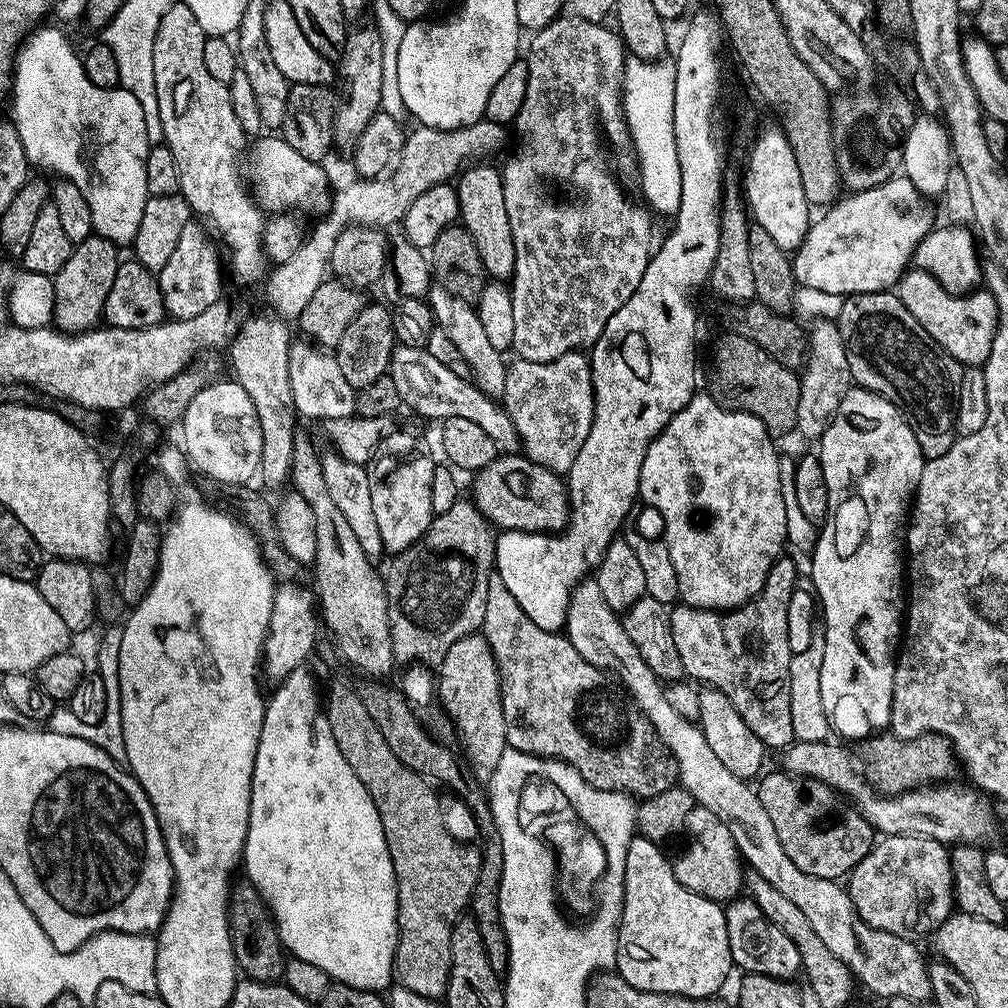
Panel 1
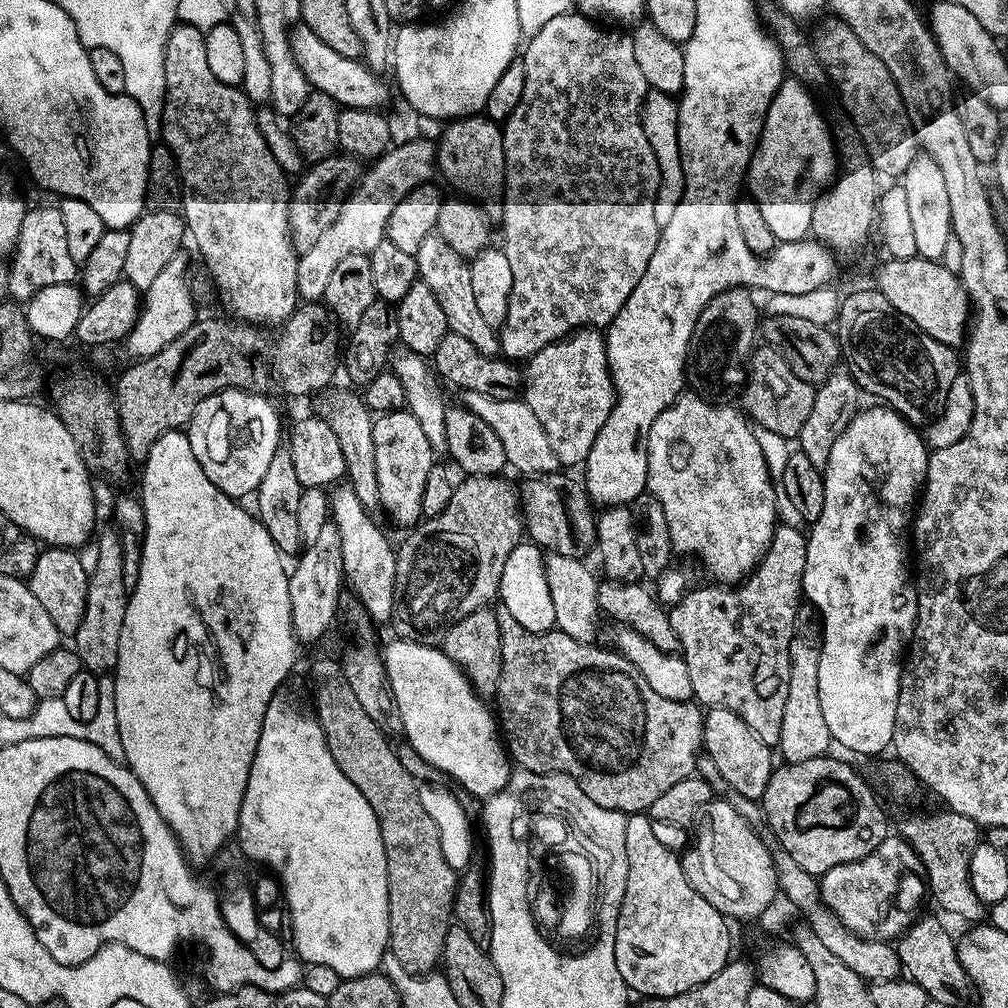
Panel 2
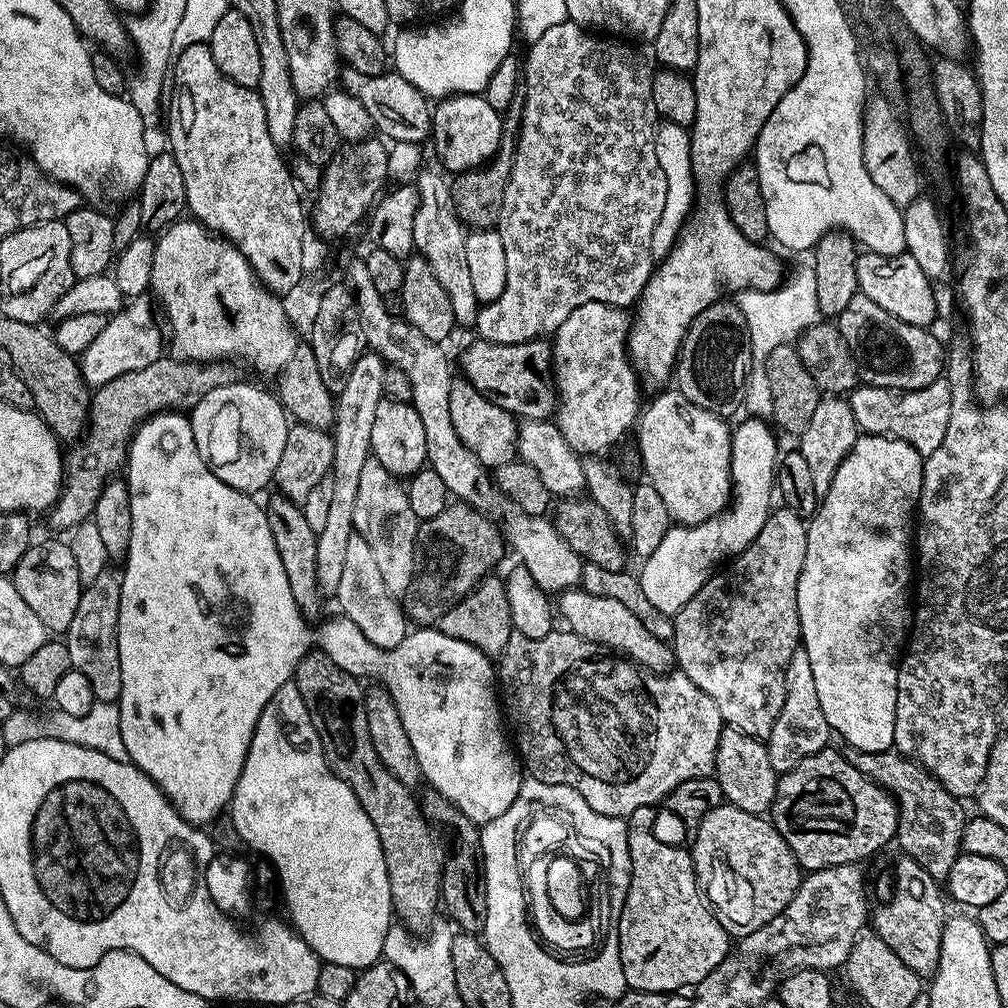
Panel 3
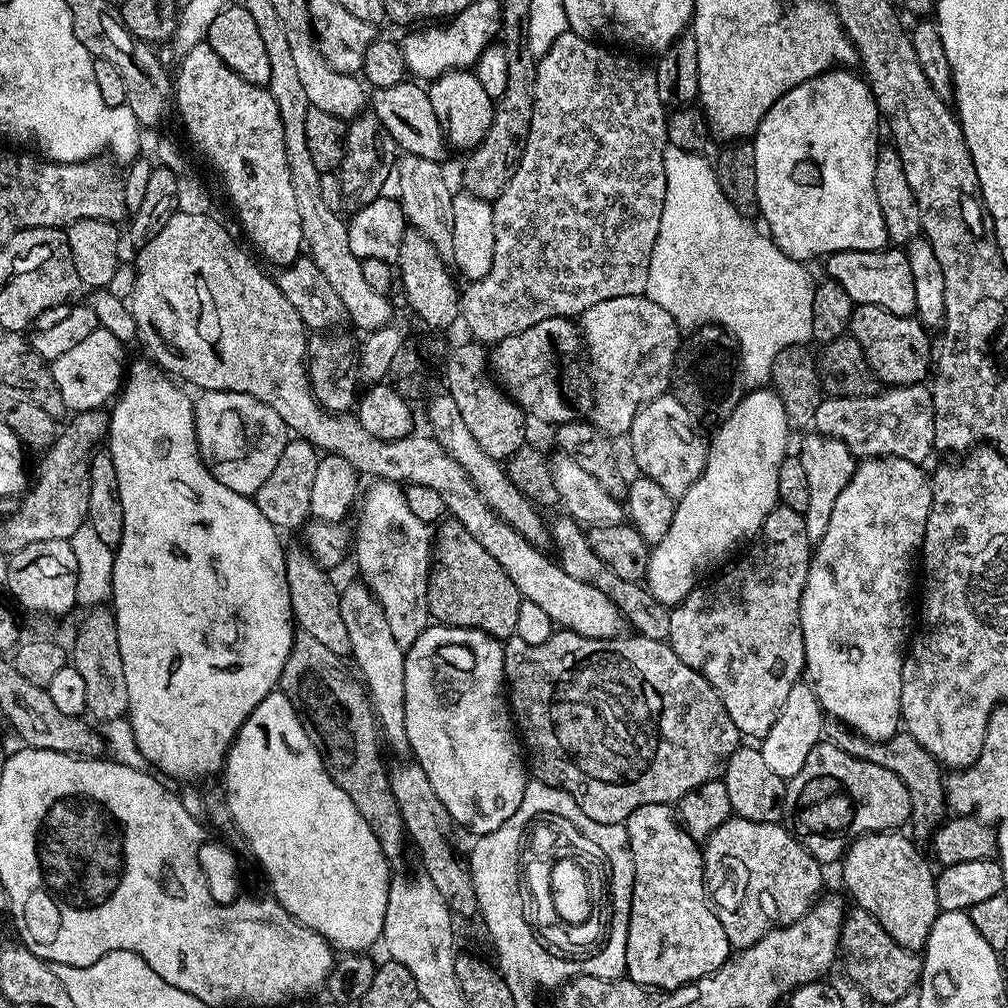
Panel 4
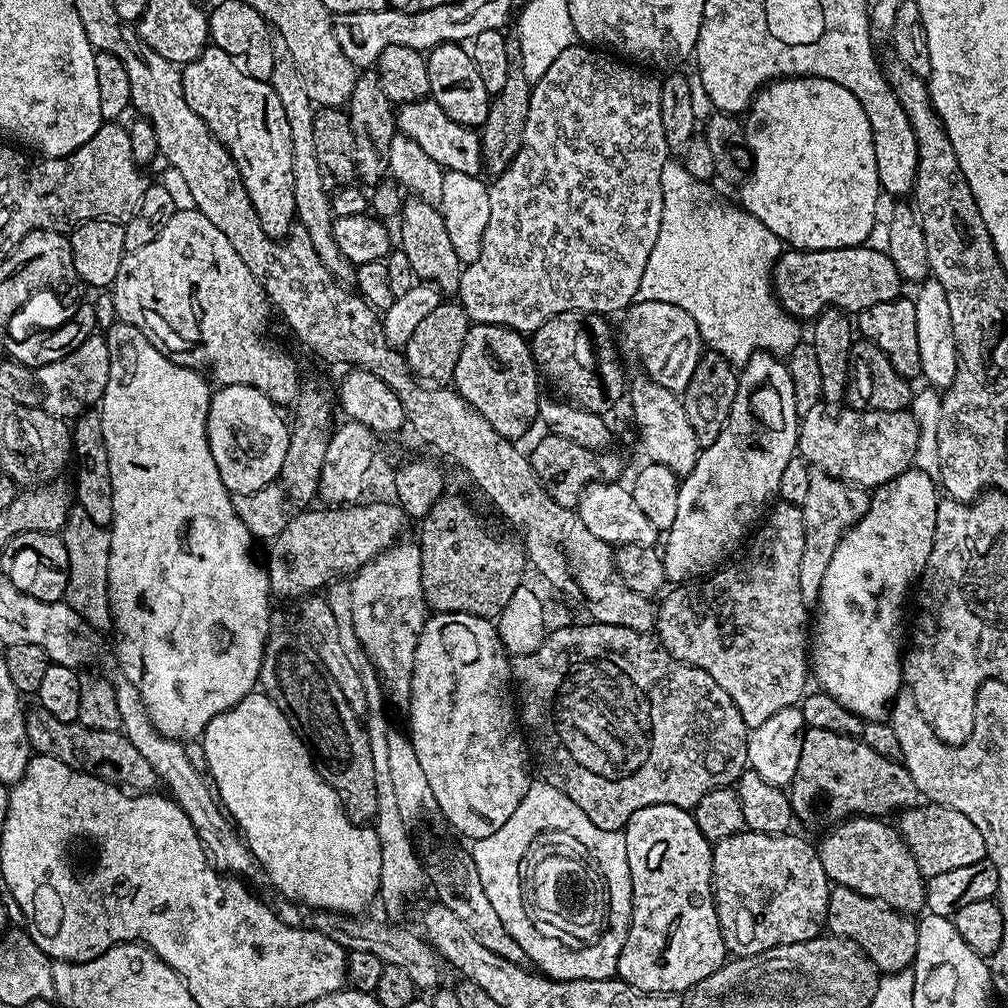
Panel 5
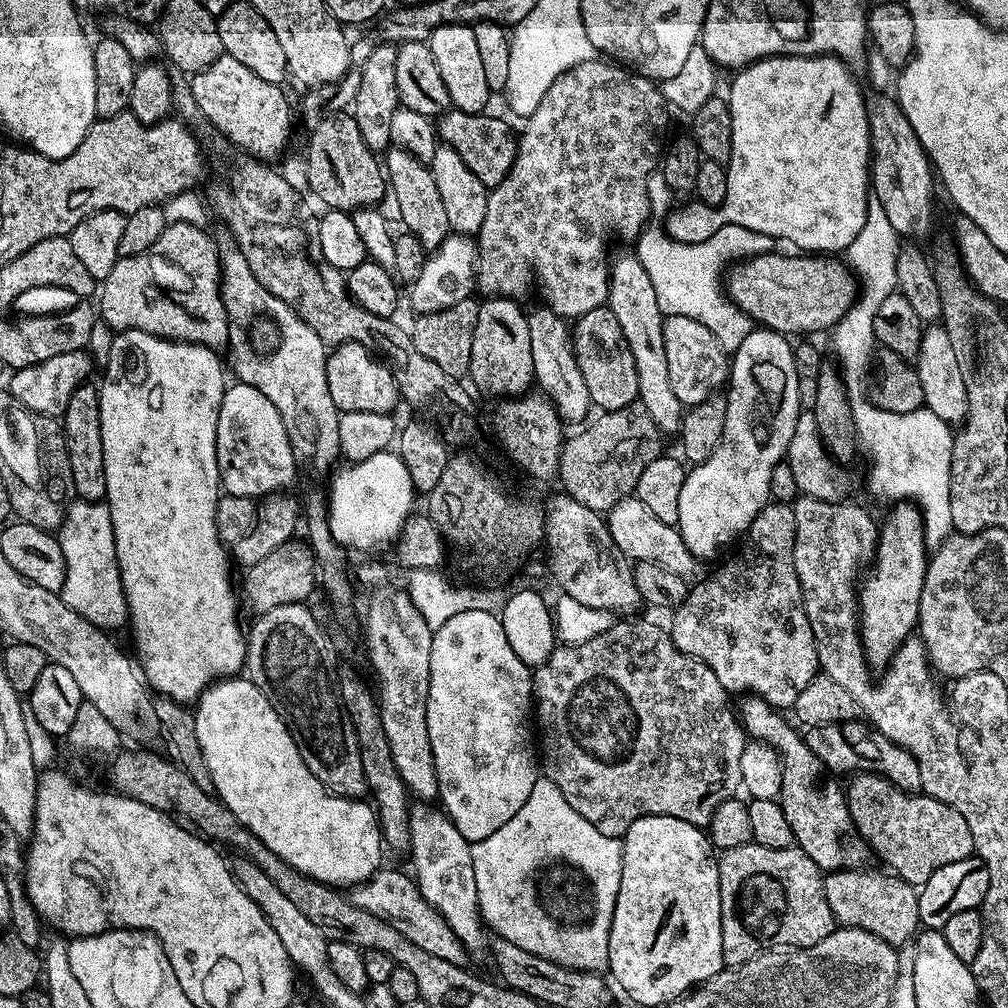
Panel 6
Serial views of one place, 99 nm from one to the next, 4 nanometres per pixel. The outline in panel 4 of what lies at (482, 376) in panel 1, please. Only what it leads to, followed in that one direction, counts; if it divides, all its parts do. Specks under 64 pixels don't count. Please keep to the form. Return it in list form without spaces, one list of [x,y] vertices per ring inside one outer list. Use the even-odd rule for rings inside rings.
[[[403,155],[396,164],[400,174],[402,196],[399,199],[405,221],[429,238],[435,249],[445,260],[452,259],[454,252],[454,217],[452,202],[453,189],[446,180],[443,165],[432,159],[418,158],[416,155]]]

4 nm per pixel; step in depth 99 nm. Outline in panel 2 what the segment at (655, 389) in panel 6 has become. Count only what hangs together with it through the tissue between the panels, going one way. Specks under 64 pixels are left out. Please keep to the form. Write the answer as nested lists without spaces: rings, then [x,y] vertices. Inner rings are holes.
[[[681,394],[676,397],[676,401],[669,408],[662,410],[662,414],[658,414],[658,418],[654,418],[654,426],[650,426],[650,434],[648,435],[647,491],[650,496],[652,492],[653,498],[660,503],[657,504],[658,510],[666,518],[666,526],[670,530],[670,542],[673,549],[677,553],[685,552],[688,556],[697,556],[700,559],[701,566],[712,575],[711,579],[725,586],[735,585],[745,576],[749,576],[756,568],[757,562],[764,557],[772,541],[772,535],[778,523],[778,517],[776,517],[776,496],[778,500],[778,492],[774,487],[773,477],[772,480],[768,477],[768,460],[764,457],[764,448],[760,445],[760,440],[756,437],[755,431],[757,432],[757,429],[753,427],[749,417],[739,407],[711,404],[709,400],[703,400],[702,397],[695,394]]]

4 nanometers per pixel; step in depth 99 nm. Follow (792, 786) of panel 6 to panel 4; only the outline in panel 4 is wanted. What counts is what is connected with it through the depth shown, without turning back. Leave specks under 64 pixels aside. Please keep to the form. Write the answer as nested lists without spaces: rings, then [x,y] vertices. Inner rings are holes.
[[[900,830],[865,832],[844,851],[838,869],[840,868],[840,876],[844,879],[845,890],[852,895],[851,903],[872,915],[882,926],[882,930],[886,930],[886,934],[890,934],[890,938],[894,938],[894,942],[898,942],[898,946],[919,953],[925,942],[928,941],[930,926],[941,911],[936,897],[936,872],[933,865],[931,863],[928,865],[924,861],[923,854],[915,848],[917,845],[907,835],[904,837],[904,834]]]

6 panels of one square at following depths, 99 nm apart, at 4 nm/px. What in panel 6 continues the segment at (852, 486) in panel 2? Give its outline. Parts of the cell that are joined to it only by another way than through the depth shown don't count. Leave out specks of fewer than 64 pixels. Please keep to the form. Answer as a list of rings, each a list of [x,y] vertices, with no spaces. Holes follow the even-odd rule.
[[[896,502],[891,508],[892,513],[885,518],[884,524],[882,520],[878,528],[874,563],[871,565],[872,576],[865,575],[858,588],[860,641],[864,644],[864,654],[868,658],[869,665],[873,669],[877,668],[876,670],[888,667],[888,661],[900,649],[901,642],[907,640],[919,625],[922,586],[930,559],[930,548],[924,538],[924,516],[919,507],[911,502]]]

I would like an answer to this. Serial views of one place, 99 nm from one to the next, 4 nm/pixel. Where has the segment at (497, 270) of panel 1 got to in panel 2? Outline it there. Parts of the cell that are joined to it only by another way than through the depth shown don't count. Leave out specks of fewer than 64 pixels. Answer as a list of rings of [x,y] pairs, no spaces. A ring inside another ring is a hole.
[[[473,114],[471,116],[461,116],[459,118],[453,119],[451,122],[445,123],[443,125],[444,133],[441,134],[440,140],[435,141],[435,152],[436,161],[435,167],[438,169],[439,175],[444,175],[444,180],[453,188],[453,193],[459,194],[461,197],[467,198],[469,200],[474,200],[479,202],[481,205],[486,206],[486,211],[489,217],[496,218],[501,215],[502,204],[501,197],[504,195],[504,175],[506,174],[506,150],[504,149],[504,129],[501,127],[497,121],[488,119],[487,115],[484,114]]]

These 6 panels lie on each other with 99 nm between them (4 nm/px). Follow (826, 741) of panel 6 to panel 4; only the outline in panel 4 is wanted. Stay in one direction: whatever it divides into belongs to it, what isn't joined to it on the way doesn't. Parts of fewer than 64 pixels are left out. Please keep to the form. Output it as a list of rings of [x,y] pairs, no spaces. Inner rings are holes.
[[[827,742],[816,744],[814,750],[810,750],[802,770],[798,770],[798,774],[794,774],[787,781],[784,810],[792,835],[804,851],[822,866],[832,863],[835,865],[843,857],[848,846],[865,832],[900,830],[912,819],[910,790],[906,790],[906,782],[902,782],[902,778],[898,778],[894,770],[886,770],[886,766],[874,766],[874,762],[854,758],[846,754],[846,750],[838,750],[838,746]]]

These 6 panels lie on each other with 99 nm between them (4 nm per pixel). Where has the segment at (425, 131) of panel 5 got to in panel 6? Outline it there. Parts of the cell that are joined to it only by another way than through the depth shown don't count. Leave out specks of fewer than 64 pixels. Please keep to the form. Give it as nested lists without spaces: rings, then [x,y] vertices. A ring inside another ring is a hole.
[[[449,110],[444,113],[438,124],[438,136],[445,145],[452,147],[461,155],[462,161],[470,168],[488,190],[498,186],[510,170],[516,157],[517,137],[512,136],[508,124],[496,116],[484,112],[458,112]]]

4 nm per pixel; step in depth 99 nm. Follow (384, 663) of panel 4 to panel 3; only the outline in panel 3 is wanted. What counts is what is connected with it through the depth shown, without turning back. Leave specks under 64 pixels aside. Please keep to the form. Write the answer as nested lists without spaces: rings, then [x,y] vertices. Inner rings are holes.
[[[354,534],[348,543],[346,563],[334,600],[342,615],[350,618],[350,622],[354,622],[354,626],[358,626],[358,630],[362,630],[362,634],[374,646],[385,650],[398,646],[410,631],[410,621],[401,603],[386,590],[386,582],[382,582],[382,573],[378,571],[370,546],[366,546],[366,542],[358,535]]]

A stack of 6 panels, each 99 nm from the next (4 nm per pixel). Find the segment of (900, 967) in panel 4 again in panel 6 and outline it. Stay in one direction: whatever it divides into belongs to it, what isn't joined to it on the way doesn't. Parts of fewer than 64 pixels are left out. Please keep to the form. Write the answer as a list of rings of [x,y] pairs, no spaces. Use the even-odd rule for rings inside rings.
[[[843,868],[824,876],[824,893],[826,902],[830,902],[832,917],[841,928],[857,928],[878,934],[878,938],[887,944],[901,946],[908,943],[921,927],[917,889],[901,876],[887,871],[868,871],[864,868]]]

